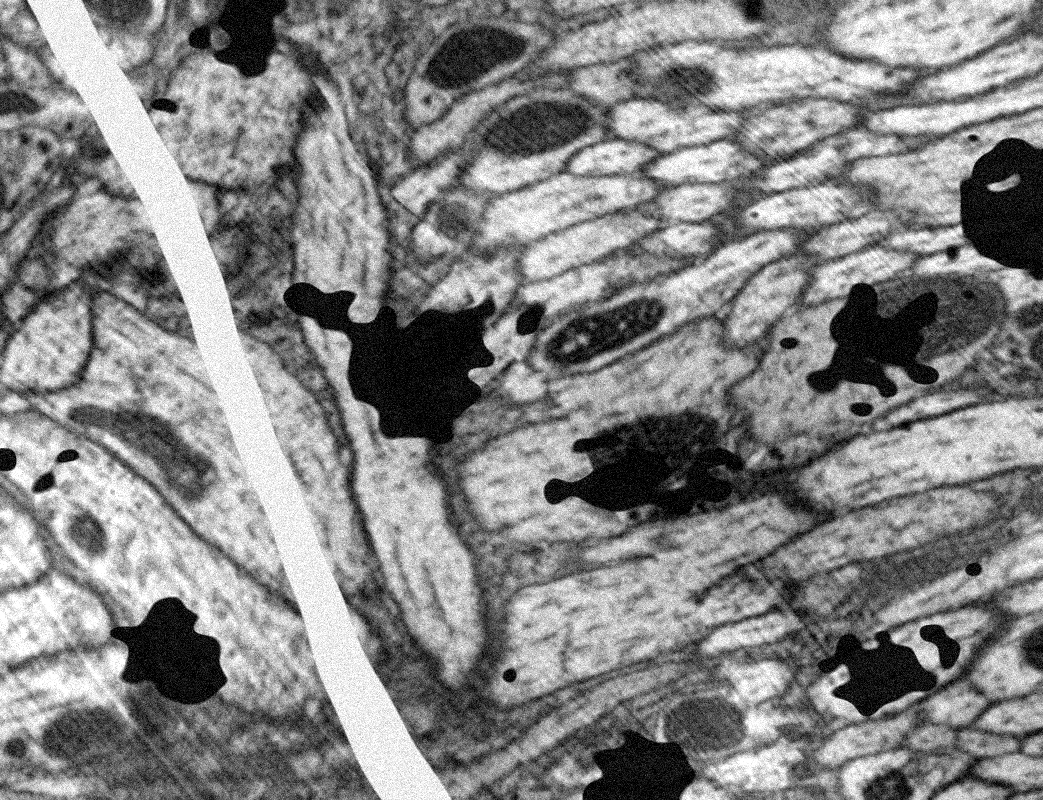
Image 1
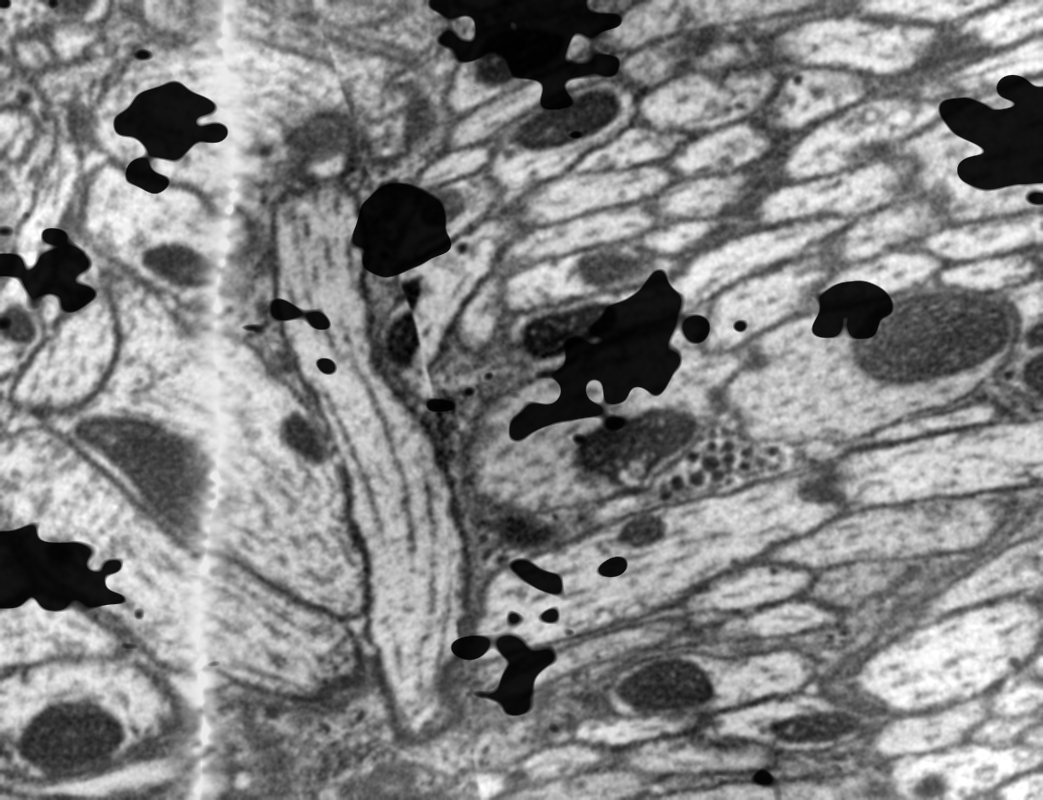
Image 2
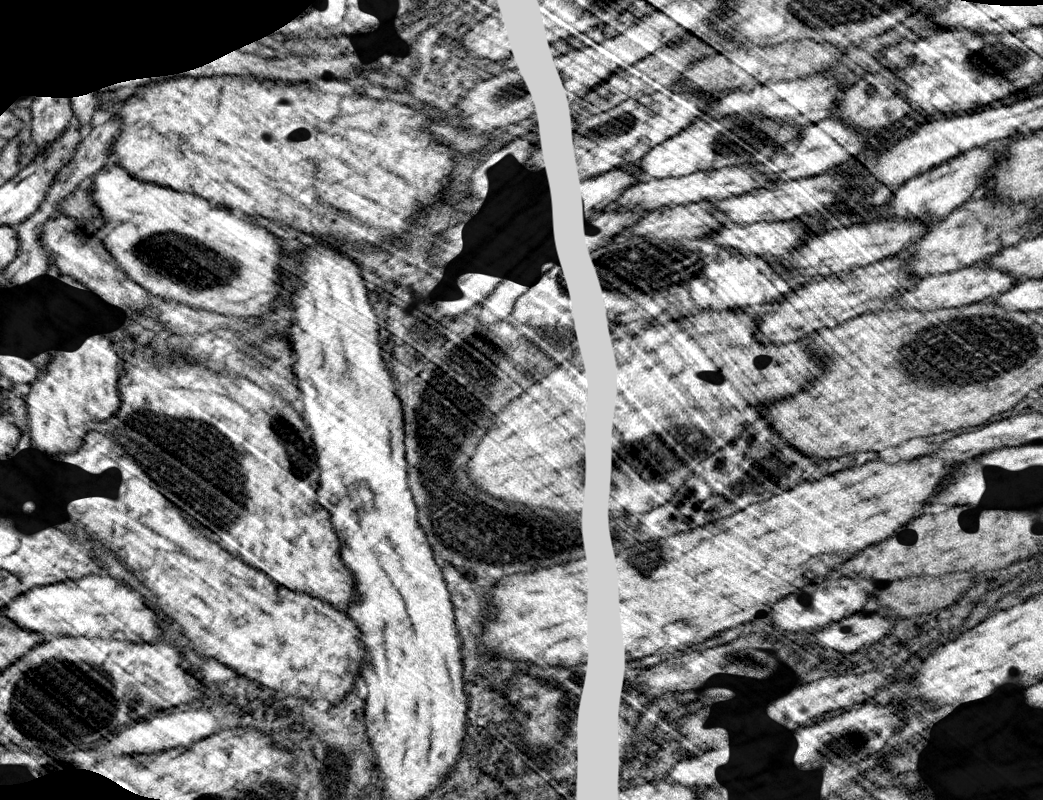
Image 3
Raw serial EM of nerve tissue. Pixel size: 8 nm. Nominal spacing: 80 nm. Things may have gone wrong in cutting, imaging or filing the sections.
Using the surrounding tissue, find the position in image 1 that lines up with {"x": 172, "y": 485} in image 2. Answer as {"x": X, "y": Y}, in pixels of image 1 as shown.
{"x": 176, "y": 463}

